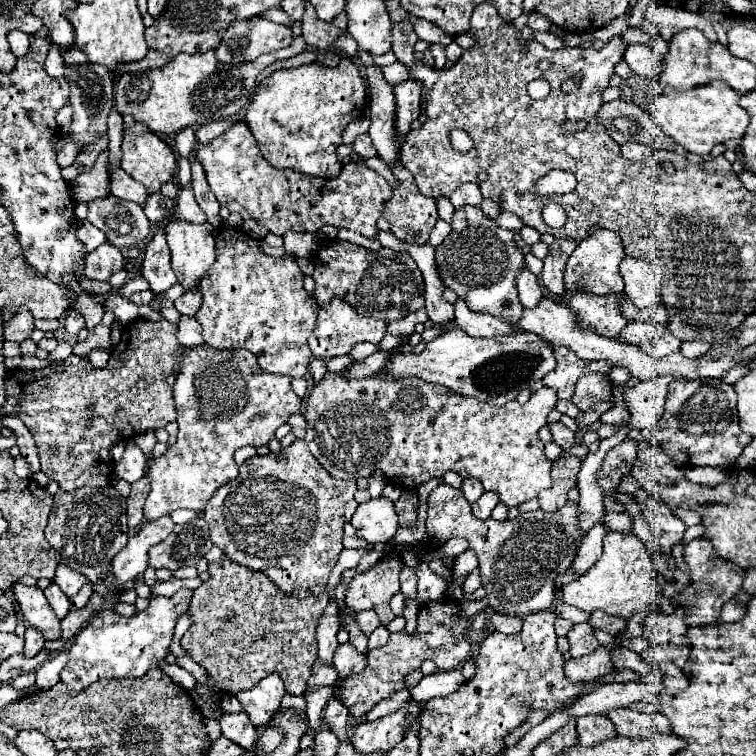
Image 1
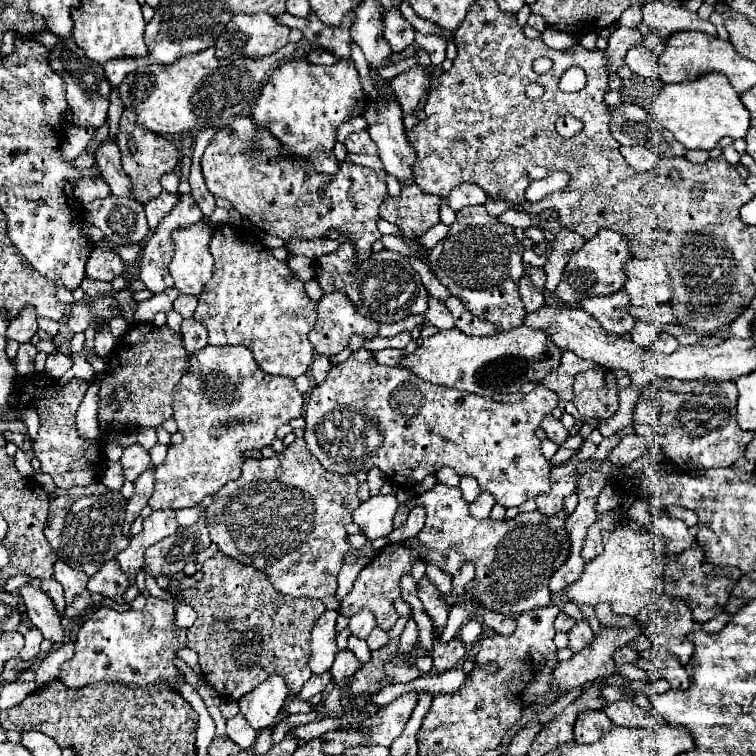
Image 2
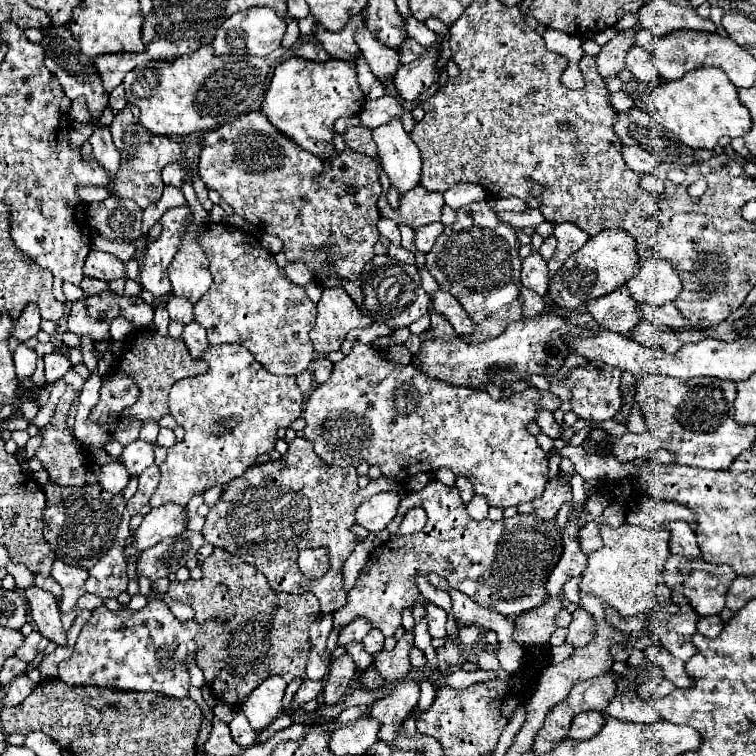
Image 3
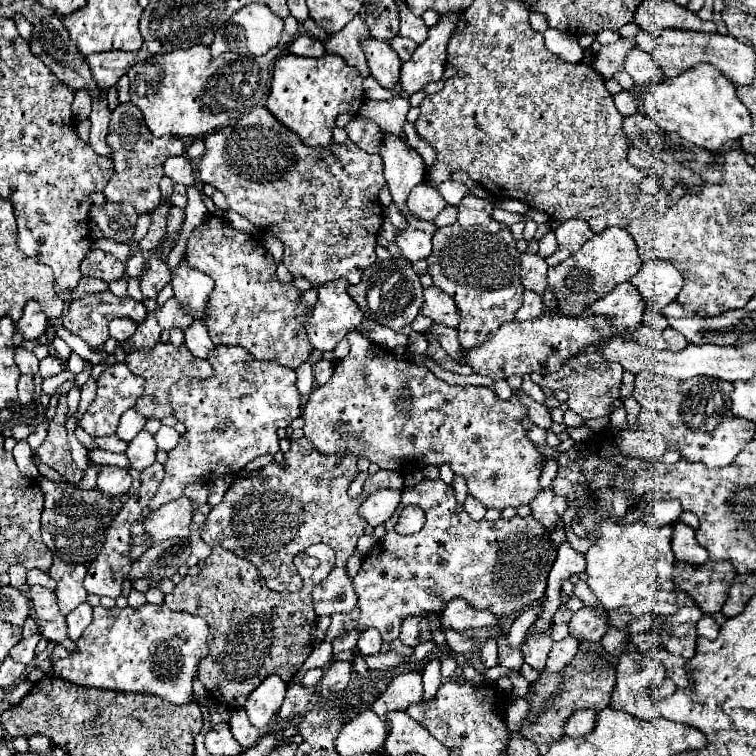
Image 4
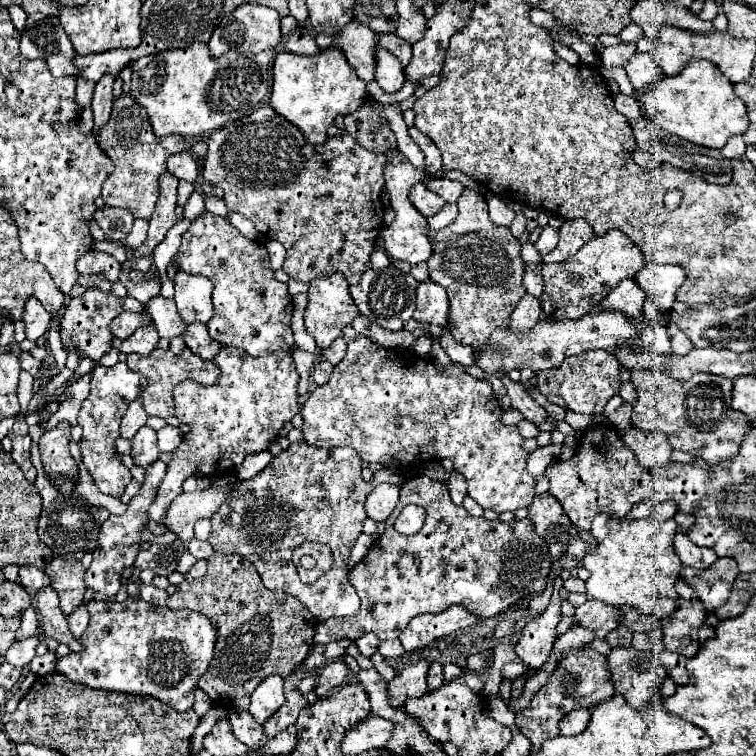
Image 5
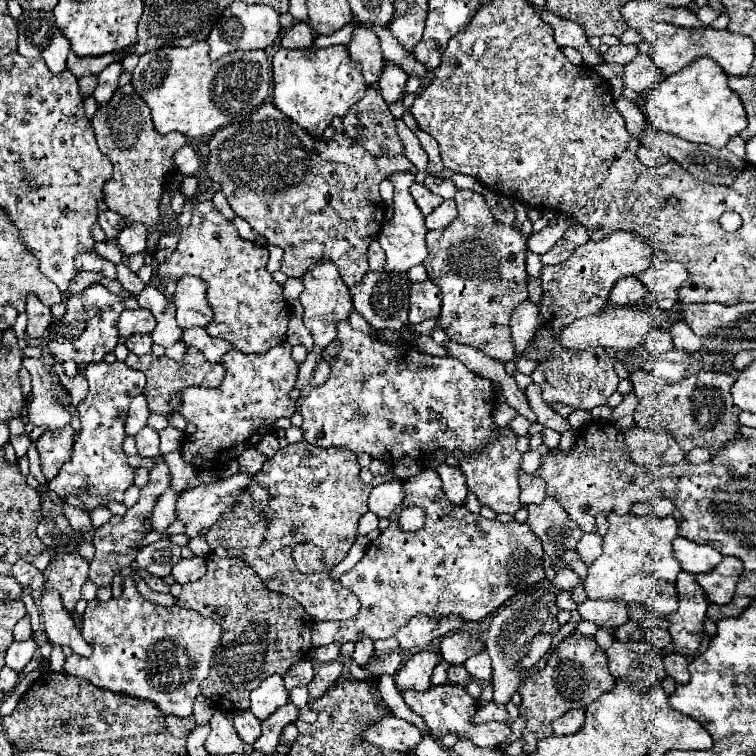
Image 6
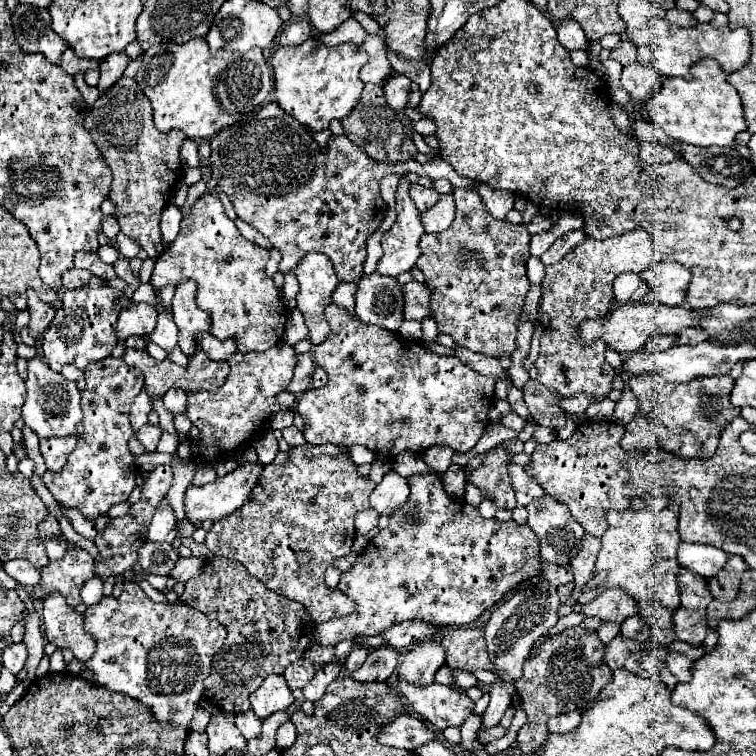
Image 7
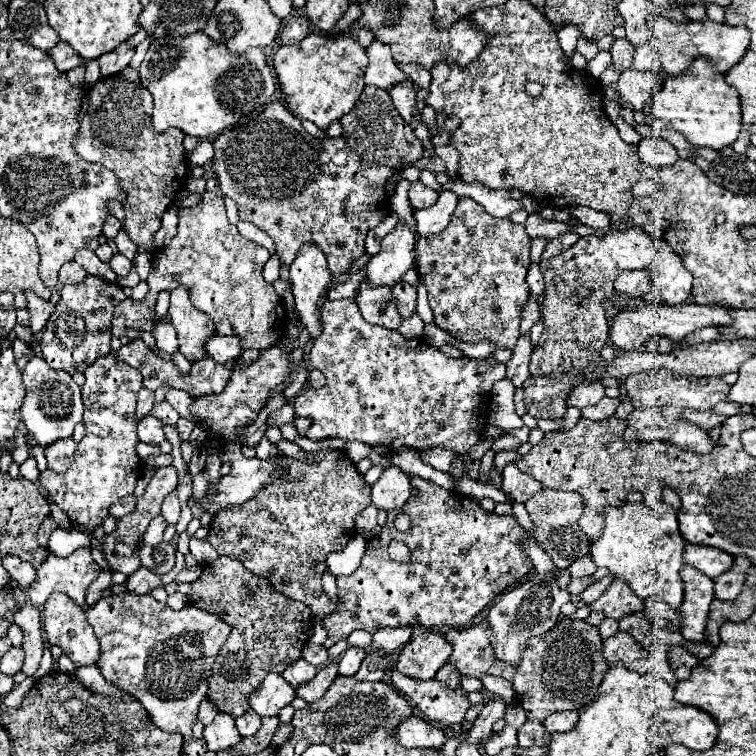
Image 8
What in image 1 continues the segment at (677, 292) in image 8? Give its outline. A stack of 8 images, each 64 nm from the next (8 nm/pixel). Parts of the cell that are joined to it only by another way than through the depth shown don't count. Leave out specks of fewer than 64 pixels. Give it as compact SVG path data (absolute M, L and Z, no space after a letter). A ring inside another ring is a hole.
M624 258L620 262L620 276L626 286L626 296L634 302L636 308L648 308L660 304L660 288L664 270L662 266L654 266L646 260Z

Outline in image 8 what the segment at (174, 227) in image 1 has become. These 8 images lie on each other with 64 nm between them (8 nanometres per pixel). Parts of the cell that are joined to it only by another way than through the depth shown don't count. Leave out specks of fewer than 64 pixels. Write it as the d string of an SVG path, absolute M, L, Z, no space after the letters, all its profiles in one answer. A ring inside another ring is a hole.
M178 286L172 290L168 316L178 332L180 352L190 362L196 362L198 358L206 356L204 342L206 342L206 338L214 336L214 326L212 326L212 320L204 312L200 312L192 306L188 292L190 290L184 286Z

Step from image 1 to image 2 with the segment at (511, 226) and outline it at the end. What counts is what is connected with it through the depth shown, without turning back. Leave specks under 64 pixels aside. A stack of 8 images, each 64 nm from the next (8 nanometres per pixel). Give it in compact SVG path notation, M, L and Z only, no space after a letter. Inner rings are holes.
M508 210L508 212L504 212L504 214L500 214L498 216L498 220L502 222L502 224L508 224L508 226L512 226L512 228L528 228L528 226L538 226L540 222L542 222L542 218L540 216L532 216L532 214L522 214L522 212L516 212L516 210Z

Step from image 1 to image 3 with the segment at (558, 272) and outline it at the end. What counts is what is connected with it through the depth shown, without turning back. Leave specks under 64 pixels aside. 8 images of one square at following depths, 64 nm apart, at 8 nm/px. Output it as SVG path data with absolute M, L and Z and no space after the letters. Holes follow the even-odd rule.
M566 222L566 224L558 224L554 228L554 238L558 240L558 246L556 246L554 256L548 260L550 278L562 268L562 264L566 262L568 256L572 256L578 248L582 248L584 242L588 242L588 234L578 230L578 226Z

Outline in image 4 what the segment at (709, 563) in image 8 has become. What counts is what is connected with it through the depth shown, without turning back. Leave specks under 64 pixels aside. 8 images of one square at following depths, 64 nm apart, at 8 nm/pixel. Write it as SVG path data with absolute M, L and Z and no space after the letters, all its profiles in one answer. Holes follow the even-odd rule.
M676 522L674 526L674 534L672 534L672 552L678 560L682 562L690 562L690 564L702 564L706 562L706 550L702 550L702 546L698 546L698 542L692 538L692 528Z

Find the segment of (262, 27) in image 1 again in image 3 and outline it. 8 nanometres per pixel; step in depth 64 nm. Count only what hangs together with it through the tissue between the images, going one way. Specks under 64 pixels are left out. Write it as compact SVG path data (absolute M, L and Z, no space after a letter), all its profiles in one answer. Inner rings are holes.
M250 8L250 10L242 10L236 12L234 16L230 16L222 28L218 30L212 46L214 52L220 54L252 54L252 56L268 56L270 52L274 52L284 38L286 32L286 20L276 16L274 10L270 8Z

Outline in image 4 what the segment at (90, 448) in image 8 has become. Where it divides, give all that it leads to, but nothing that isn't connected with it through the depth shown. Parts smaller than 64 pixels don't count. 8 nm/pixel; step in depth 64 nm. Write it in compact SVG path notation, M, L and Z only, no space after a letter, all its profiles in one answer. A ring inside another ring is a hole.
M114 364L110 366L100 378L98 378L98 394L96 394L96 400L90 404L88 412L84 414L84 418L80 420L80 426L94 438L98 436L114 436L116 432L116 426L118 426L118 420L120 416L132 408L136 404L136 400L142 396L142 390L144 390L144 382L142 378L134 376L126 364ZM98 466L98 488L106 494L118 496L126 494L132 484L132 476L126 468L118 466Z

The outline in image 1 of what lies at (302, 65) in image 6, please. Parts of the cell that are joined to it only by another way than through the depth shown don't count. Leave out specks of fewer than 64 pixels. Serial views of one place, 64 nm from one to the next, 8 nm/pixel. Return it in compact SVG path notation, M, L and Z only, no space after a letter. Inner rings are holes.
M342 58L336 68L304 64L292 70L276 70L256 90L246 110L246 124L268 164L308 176L336 178L342 170L336 158L342 132L356 116L362 116L362 110L366 110L366 84L358 66L350 58Z

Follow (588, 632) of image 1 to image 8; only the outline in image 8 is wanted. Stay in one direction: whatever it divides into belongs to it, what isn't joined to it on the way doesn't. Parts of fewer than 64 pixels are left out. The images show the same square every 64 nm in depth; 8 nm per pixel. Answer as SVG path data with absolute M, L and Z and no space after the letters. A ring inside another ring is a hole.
M614 580L606 592L590 604L590 610L594 612L602 612L604 616L608 618L614 618L614 620L620 620L624 618L626 614L634 614L634 612L640 612L644 610L644 600L638 598L630 586L626 586L626 582L622 580Z

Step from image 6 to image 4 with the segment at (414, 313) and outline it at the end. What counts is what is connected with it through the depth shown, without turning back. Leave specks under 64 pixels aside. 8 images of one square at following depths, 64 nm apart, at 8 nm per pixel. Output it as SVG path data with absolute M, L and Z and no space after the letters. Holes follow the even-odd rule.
M430 286L424 290L424 298L426 298L426 306L422 308L422 316L428 316L432 322L442 322L450 328L460 326L458 308L446 292L442 292L436 286Z

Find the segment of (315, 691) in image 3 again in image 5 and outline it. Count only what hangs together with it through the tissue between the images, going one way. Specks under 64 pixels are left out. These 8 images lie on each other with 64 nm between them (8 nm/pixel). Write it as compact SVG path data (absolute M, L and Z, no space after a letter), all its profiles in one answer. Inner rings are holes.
M302 666L296 669L290 678L284 681L284 694L286 701L283 706L264 724L264 734L266 738L276 736L280 730L286 730L290 724L295 724L299 716L300 710L304 706L308 706L307 698L300 694L298 686L300 680L311 672L310 669L305 669Z

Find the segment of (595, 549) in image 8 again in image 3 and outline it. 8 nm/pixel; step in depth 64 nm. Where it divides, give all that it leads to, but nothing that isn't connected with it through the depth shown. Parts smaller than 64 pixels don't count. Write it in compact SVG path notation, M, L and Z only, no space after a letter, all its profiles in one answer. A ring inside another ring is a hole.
M622 524L620 528L602 526L600 532L604 546L602 550L596 550L588 556L588 566L580 576L580 592L598 596L624 616L638 616L648 614L656 608L666 610L670 606L676 606L666 604L670 602L670 590L662 580L664 564L670 558L670 534L666 534L666 530L646 530L642 526Z

